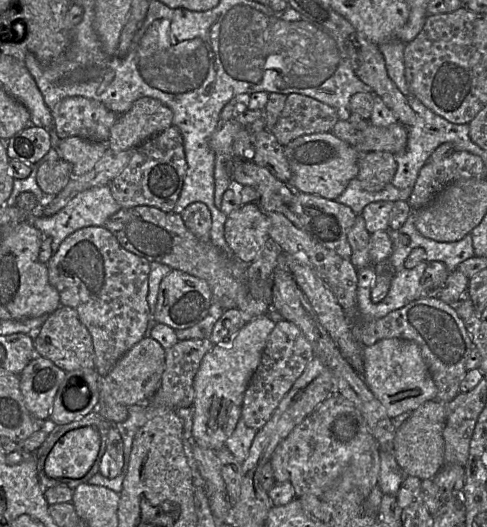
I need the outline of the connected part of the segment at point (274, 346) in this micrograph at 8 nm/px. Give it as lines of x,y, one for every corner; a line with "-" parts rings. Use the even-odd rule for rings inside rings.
284,319
276,322
267,338
260,363
244,393
241,418
246,426
258,431
268,422
313,357
310,343
295,324

